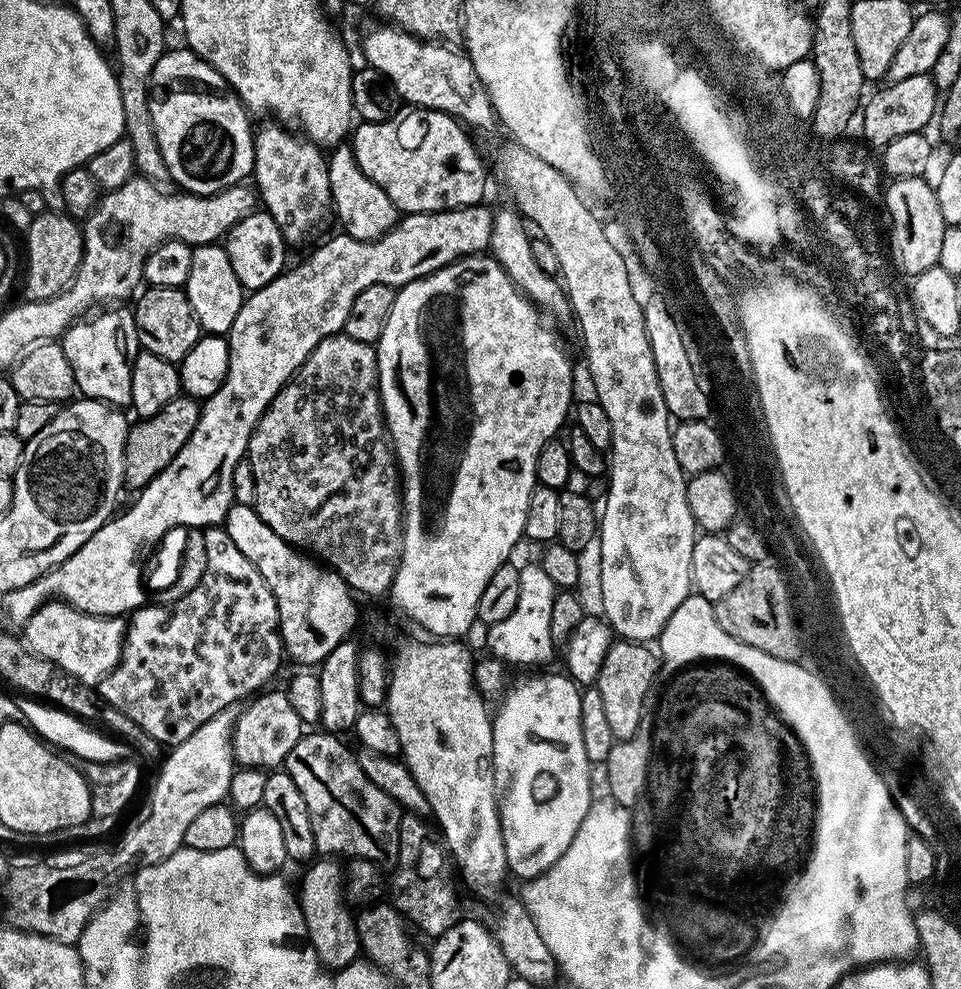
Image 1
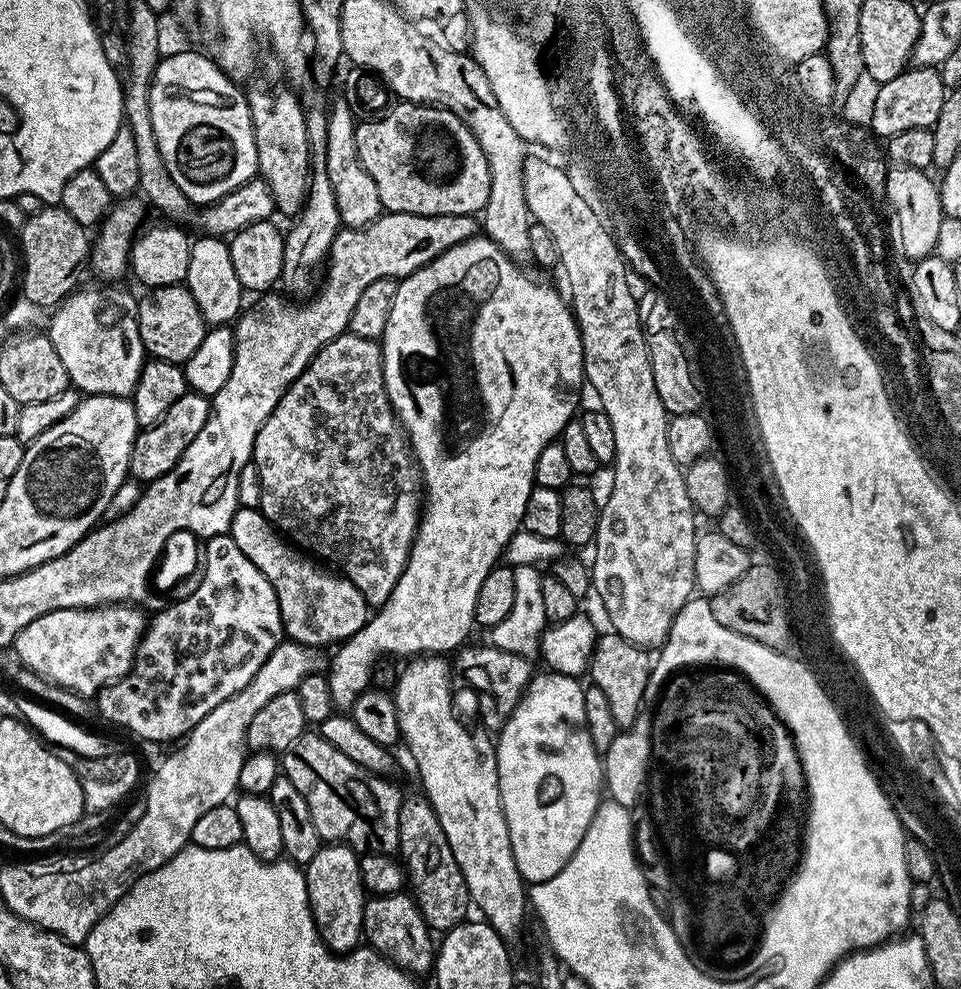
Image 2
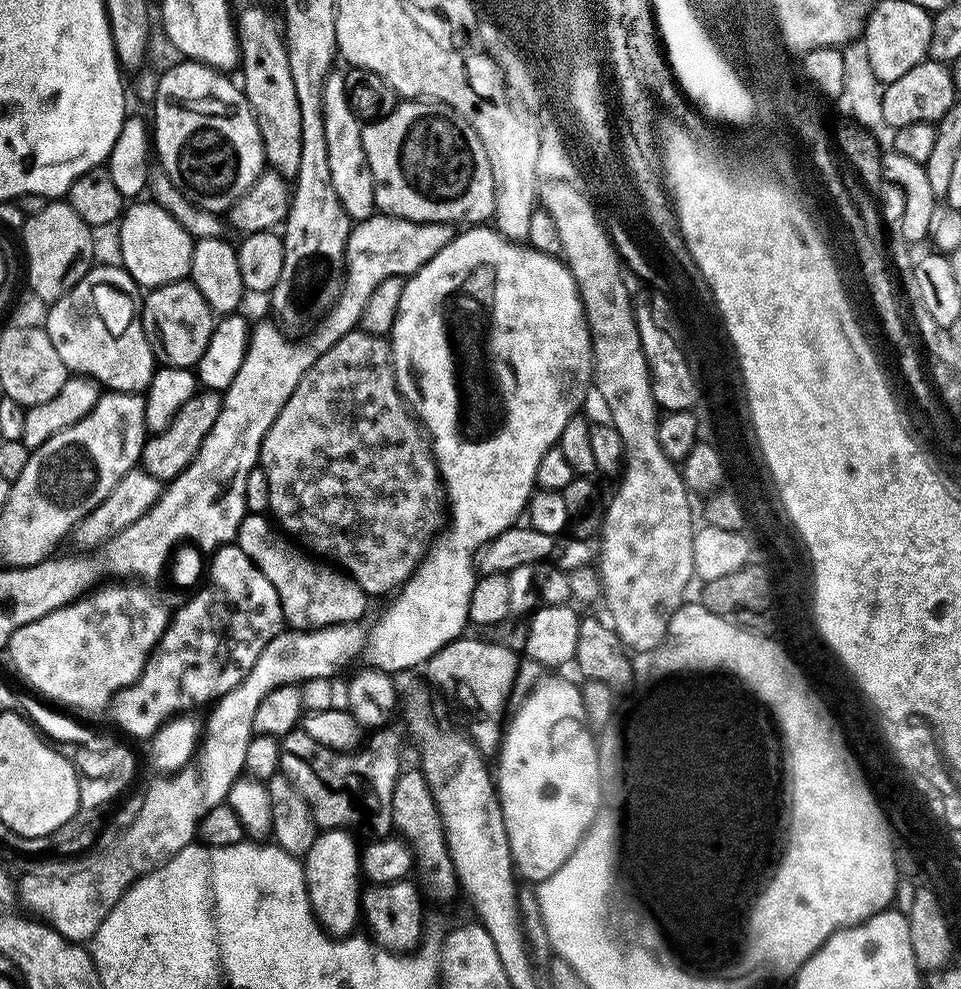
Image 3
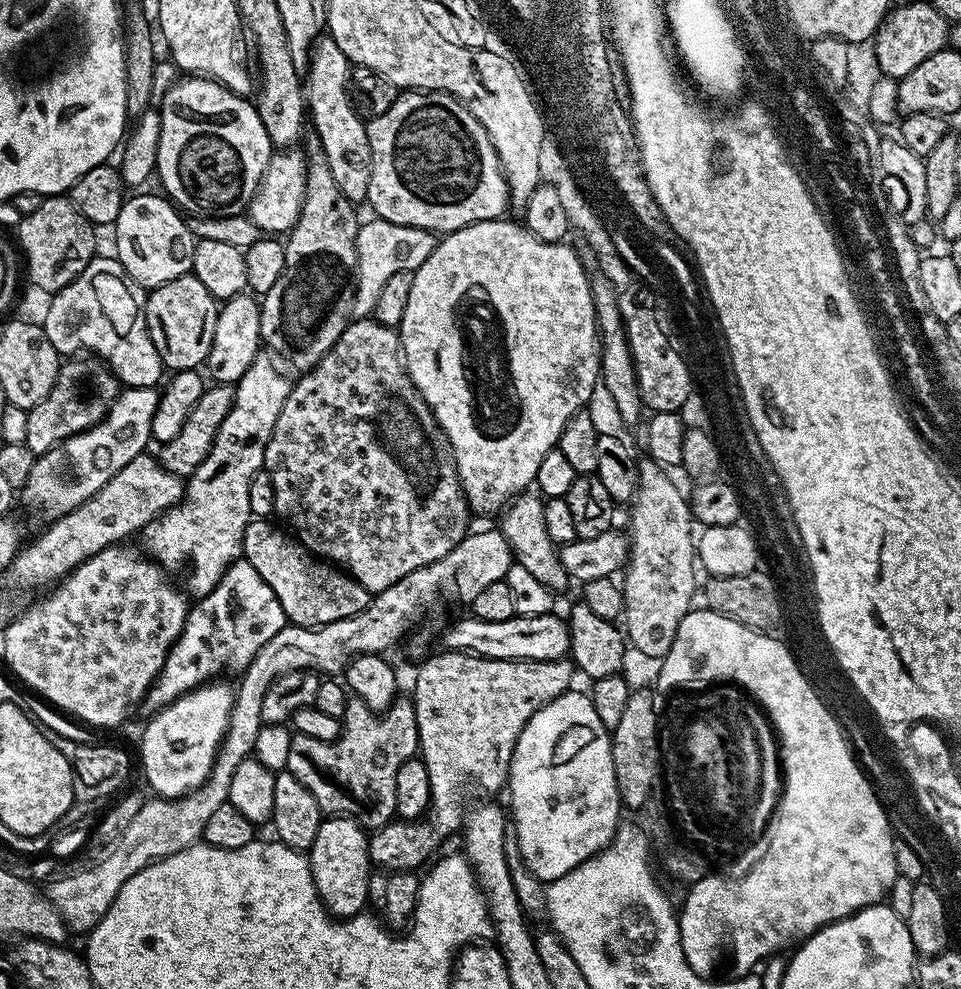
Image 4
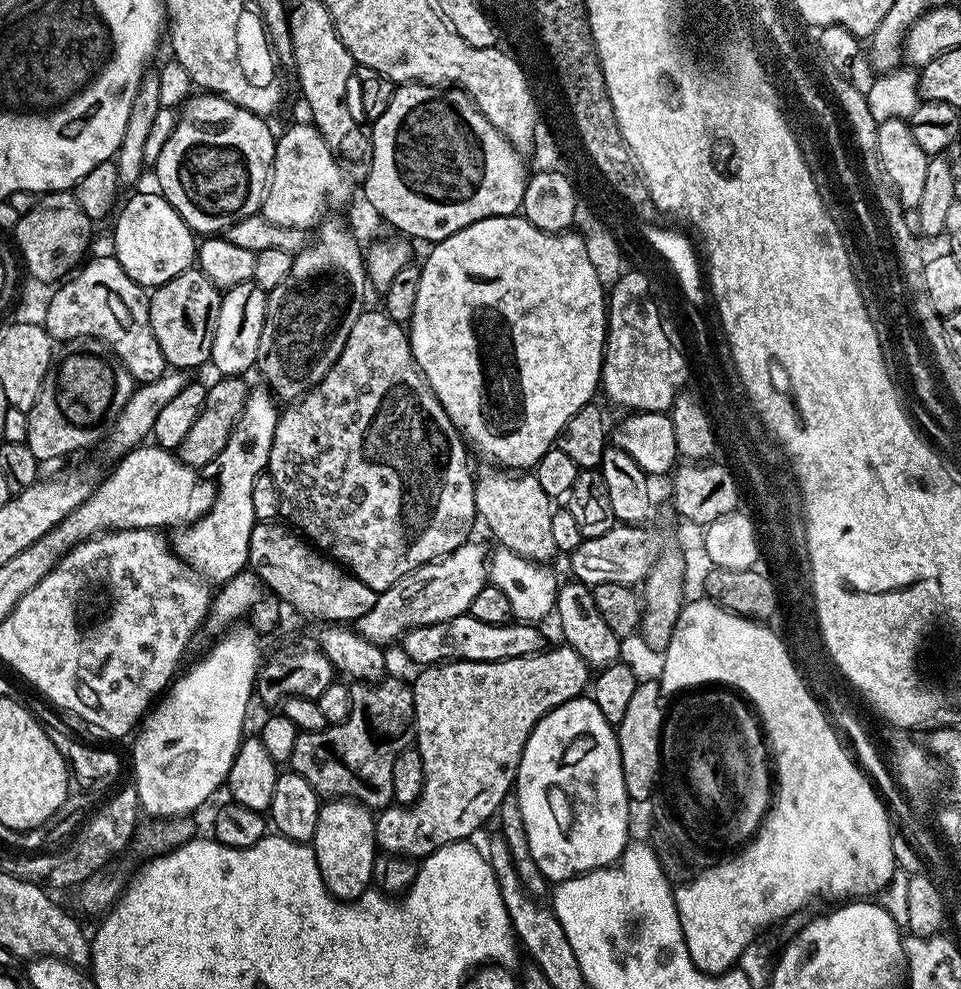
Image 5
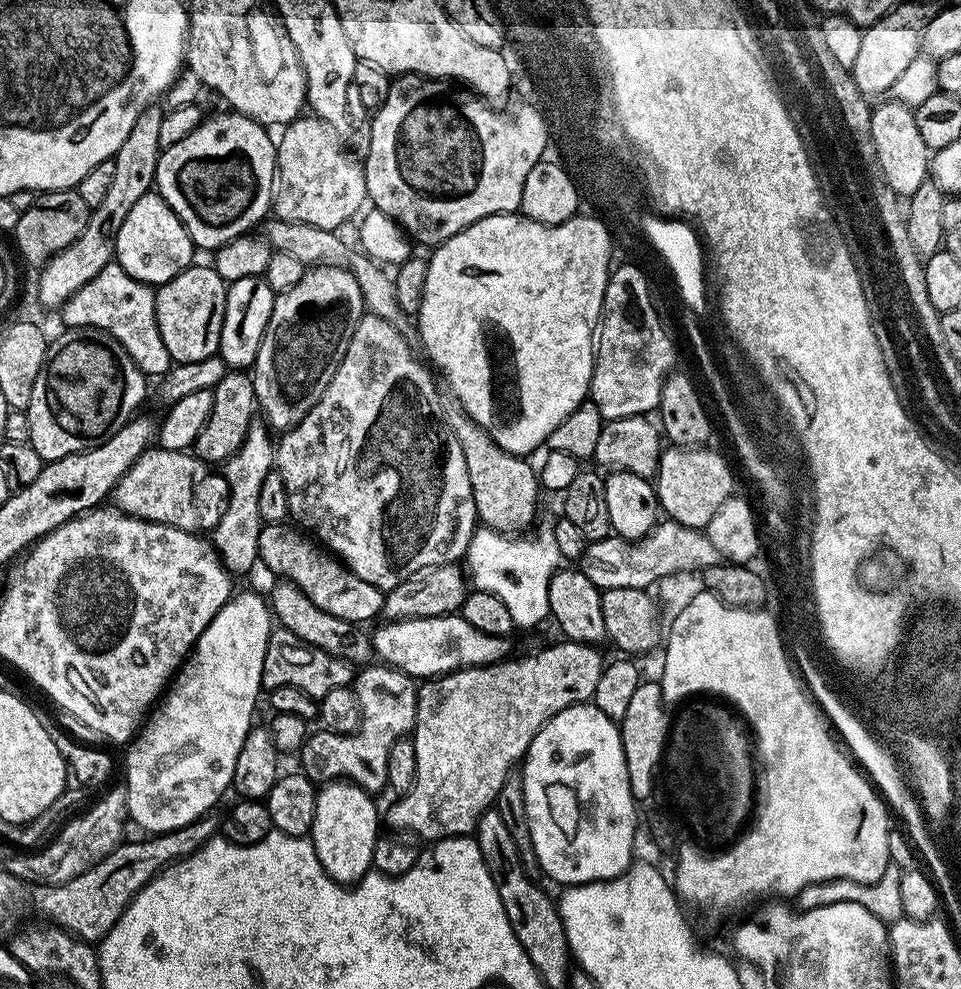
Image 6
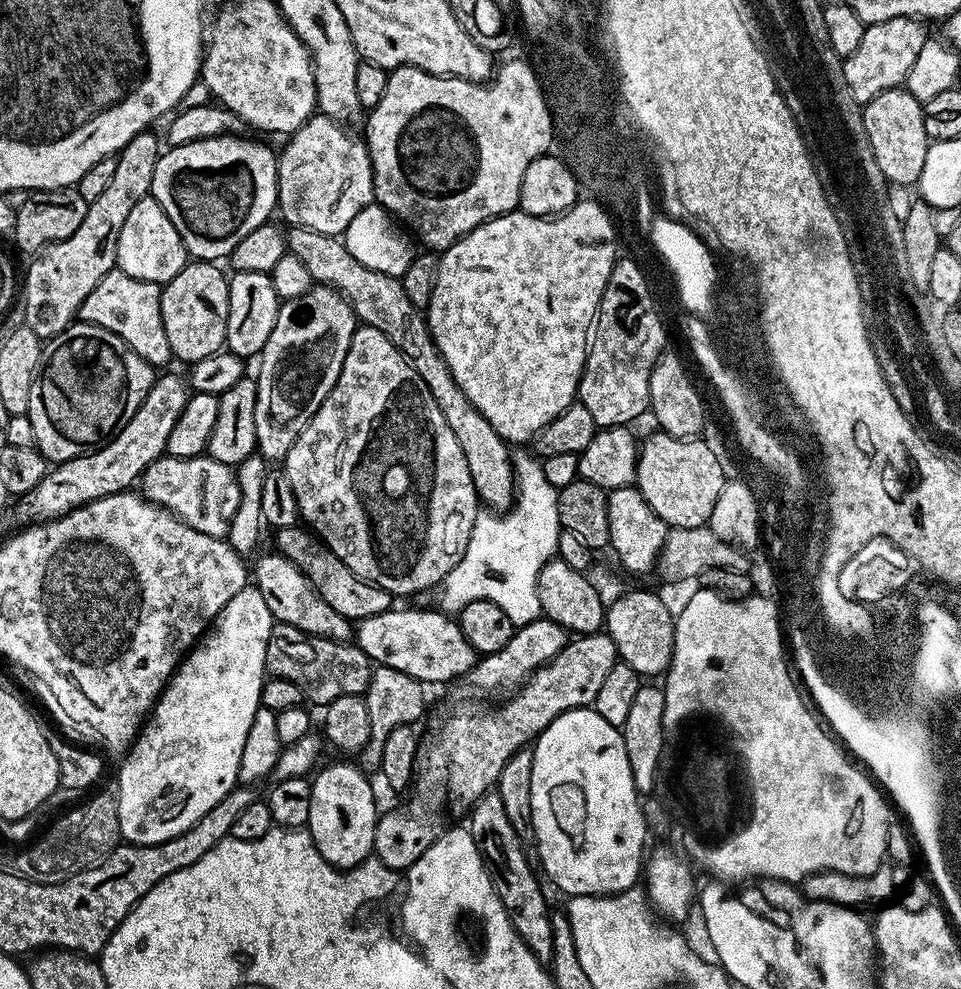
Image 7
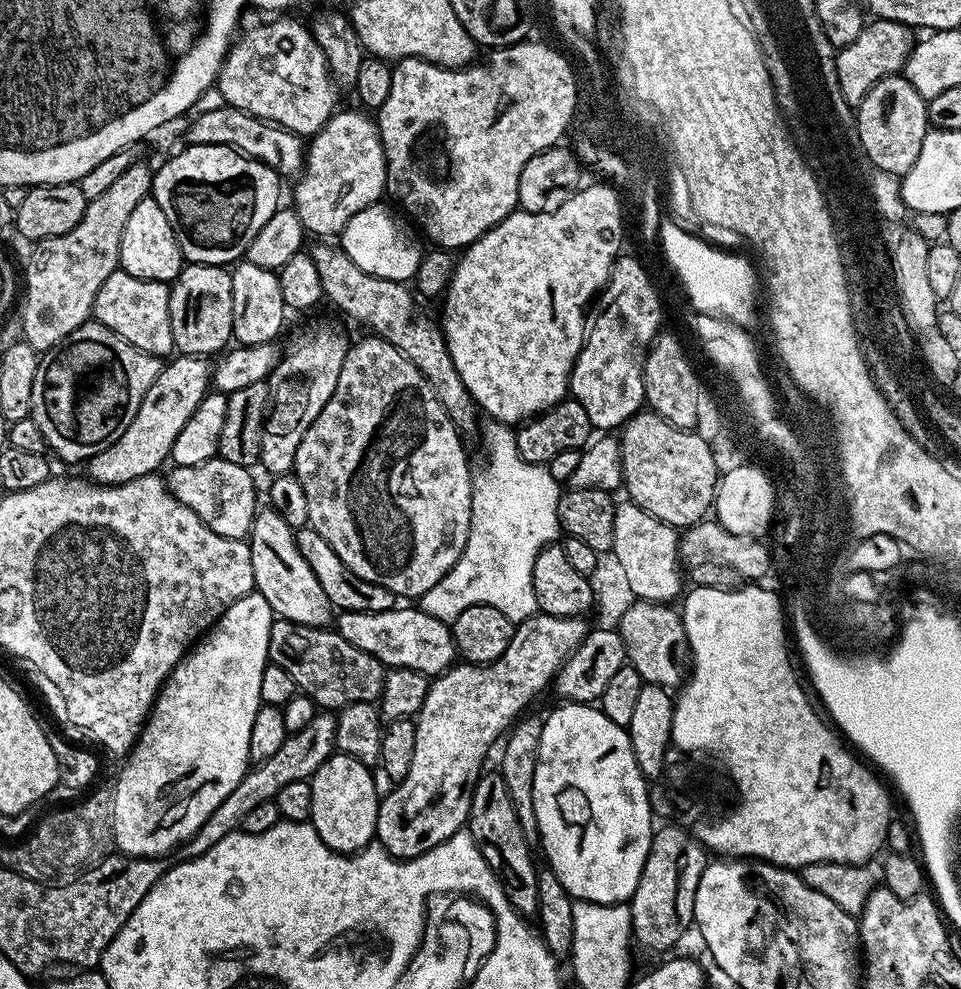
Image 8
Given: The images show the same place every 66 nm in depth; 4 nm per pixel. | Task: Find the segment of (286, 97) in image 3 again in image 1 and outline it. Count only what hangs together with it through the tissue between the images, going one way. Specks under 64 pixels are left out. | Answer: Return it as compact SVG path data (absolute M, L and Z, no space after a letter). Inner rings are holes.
M264 122L261 128L257 127L254 132L254 139L252 142L252 149L254 150L254 162L252 163L251 179L256 180L254 183L255 191L258 193L259 203L262 205L263 211L270 214L270 218L274 218L274 222L278 222L278 230L282 230L284 235L285 245L292 246L292 244L300 244L320 223L323 222L327 216L330 216L330 209L332 208L332 191L330 191L330 178L328 177L328 162L325 153L318 147L317 144L310 140L305 140L303 135L297 134L295 131L289 130L285 125L279 122Z

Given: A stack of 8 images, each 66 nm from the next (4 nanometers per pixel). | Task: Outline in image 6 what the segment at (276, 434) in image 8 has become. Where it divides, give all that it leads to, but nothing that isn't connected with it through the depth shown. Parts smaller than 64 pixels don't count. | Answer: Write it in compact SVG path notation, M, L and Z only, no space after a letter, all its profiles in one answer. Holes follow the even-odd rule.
M327 266L309 267L298 278L290 290L276 293L274 310L270 310L270 322L266 322L266 334L262 334L262 346L258 346L256 361L250 369L256 406L263 423L269 429L283 434L293 428L316 405L318 398L330 386L330 378L334 378L334 370L346 358L346 350L350 346L350 338L358 326L358 322L366 314L362 290L358 290L358 282L354 274L346 268L330 268Z

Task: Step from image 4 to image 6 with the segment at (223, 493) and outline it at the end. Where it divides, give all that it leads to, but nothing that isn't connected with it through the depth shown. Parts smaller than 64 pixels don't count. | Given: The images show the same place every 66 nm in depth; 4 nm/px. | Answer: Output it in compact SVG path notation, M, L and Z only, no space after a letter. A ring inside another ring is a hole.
M253 423L240 449L222 468L223 478L228 483L228 502L218 526L210 533L210 543L220 555L225 568L233 574L248 572L252 567L257 567L260 558L258 534L262 521L258 514L258 494L262 490L262 478L266 478L266 474L274 468L274 440L268 435L269 429L263 423Z

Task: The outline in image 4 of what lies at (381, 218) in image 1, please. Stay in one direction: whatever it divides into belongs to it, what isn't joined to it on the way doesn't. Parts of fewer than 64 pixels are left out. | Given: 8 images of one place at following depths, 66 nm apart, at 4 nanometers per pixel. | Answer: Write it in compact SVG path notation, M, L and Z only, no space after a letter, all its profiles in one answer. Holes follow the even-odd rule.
M324 34L316 41L306 73L306 112L314 135L326 150L326 162L330 162L330 174L338 182L338 190L353 202L367 201L372 173L372 155L368 125L356 112L350 95L350 65L346 54L338 50L338 42Z

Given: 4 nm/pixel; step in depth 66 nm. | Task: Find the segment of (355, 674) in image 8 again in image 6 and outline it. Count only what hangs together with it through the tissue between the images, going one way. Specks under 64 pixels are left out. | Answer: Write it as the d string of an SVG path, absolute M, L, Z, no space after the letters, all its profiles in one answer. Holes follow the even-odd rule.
M277 627L268 639L266 658L262 662L262 685L265 689L281 688L289 684L302 690L307 696L319 702L330 690L338 690L351 685L354 679L354 666L341 656L326 654L326 650L318 650L313 644L297 640L290 630Z

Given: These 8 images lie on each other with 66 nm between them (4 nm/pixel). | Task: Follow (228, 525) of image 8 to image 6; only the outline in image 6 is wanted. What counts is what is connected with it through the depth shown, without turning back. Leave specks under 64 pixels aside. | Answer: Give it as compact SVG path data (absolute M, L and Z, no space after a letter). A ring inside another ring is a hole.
M153 446L143 452L116 483L115 507L139 520L169 524L187 532L211 533L228 502L228 483L213 465L205 464L191 451L175 452Z

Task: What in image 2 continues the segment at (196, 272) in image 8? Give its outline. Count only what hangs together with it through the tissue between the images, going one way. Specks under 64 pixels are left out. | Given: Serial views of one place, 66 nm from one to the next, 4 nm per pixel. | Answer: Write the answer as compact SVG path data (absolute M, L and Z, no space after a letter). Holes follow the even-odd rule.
M184 284L150 288L143 294L145 296L141 295L136 305L136 317L145 353L158 360L184 365L190 354L194 354L194 350L202 346L202 338L206 331L202 310L198 310L194 294L190 294L190 290Z

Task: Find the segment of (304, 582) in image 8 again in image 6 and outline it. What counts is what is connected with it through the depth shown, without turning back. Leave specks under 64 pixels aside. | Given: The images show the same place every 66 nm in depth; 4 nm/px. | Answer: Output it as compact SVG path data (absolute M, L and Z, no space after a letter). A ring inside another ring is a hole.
M276 582L270 595L270 611L278 621L279 627L290 630L296 635L297 640L303 640L306 644L313 644L318 650L326 650L331 656L341 656L343 660L349 660L353 666L364 666L373 659L372 637L359 624L352 624L342 618L334 618L334 614L326 614L326 610L318 610L302 590L298 590L296 584Z

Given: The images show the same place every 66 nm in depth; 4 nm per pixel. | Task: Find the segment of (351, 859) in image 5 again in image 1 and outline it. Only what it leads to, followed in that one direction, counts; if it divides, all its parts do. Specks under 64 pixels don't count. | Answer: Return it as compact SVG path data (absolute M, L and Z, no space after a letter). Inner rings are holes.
M316 858L307 865L304 881L298 884L300 909L308 931L306 940L318 954L321 964L329 970L349 968L361 959L360 939L356 929L356 916L348 905L350 892L346 887L346 868L336 858Z

